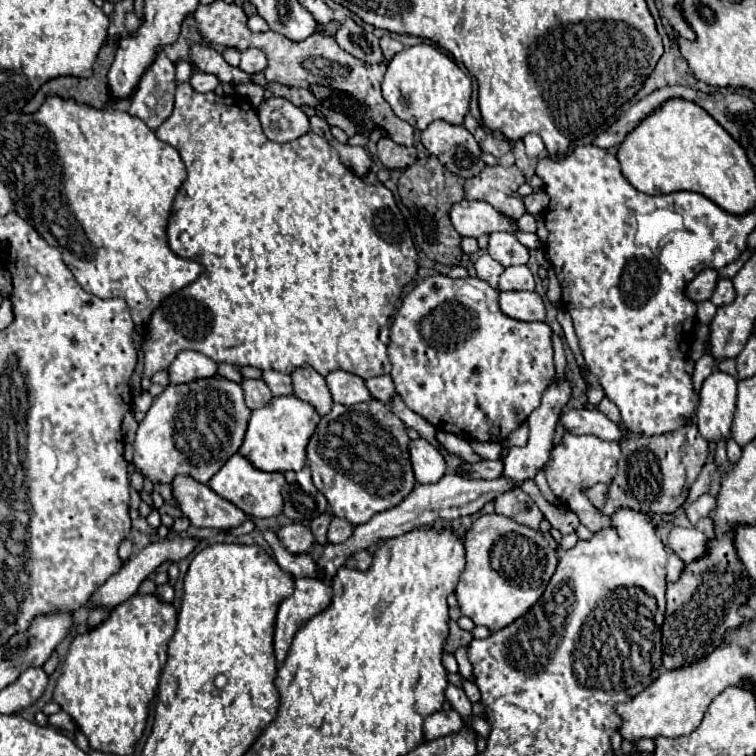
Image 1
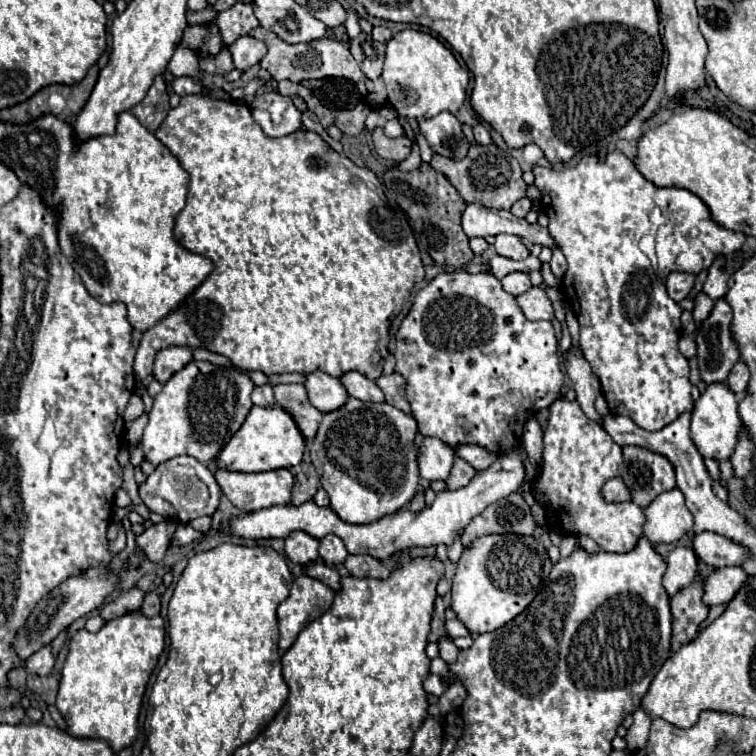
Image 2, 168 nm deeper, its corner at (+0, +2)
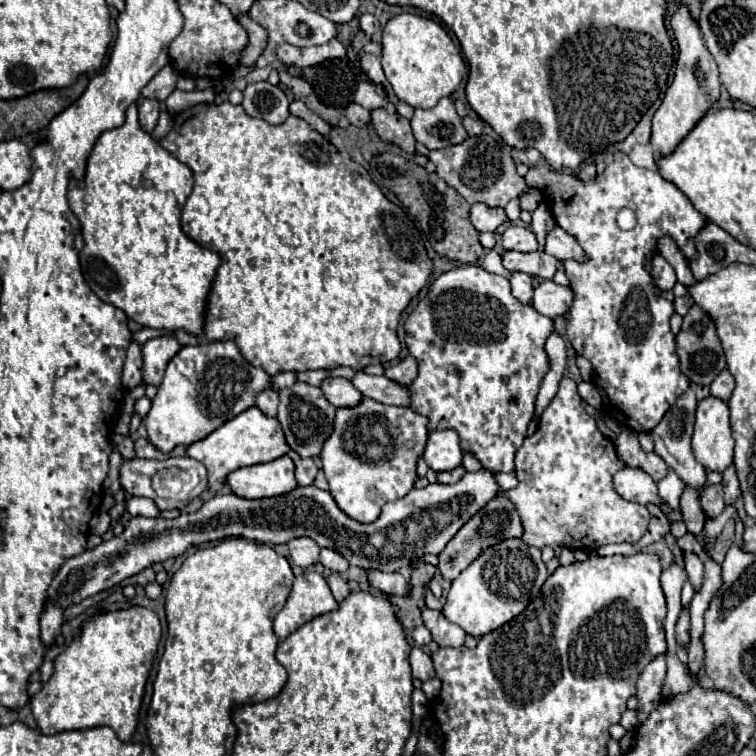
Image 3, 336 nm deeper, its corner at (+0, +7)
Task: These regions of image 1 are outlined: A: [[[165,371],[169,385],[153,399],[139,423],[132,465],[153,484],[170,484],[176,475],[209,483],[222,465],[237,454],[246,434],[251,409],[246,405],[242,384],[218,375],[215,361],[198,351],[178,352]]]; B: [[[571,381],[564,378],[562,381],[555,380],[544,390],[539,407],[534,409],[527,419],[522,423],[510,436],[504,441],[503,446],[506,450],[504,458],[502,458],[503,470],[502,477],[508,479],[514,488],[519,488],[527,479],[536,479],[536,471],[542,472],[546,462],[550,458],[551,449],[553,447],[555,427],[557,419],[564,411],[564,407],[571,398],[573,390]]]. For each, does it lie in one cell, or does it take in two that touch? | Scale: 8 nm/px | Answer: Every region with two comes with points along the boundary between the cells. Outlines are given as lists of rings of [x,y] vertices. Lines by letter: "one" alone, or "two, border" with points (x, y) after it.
A: two, border (217, 374), (180, 384), (169, 384)
B: two, border (527, 422), (527, 440), (522, 445), (510, 446), (506, 451)

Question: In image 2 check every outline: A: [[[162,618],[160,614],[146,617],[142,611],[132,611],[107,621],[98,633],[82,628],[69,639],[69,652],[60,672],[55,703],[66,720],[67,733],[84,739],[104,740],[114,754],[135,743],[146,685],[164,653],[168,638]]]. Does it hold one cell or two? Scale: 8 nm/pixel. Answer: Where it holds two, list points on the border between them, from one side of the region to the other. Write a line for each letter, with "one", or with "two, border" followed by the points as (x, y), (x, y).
A: one

